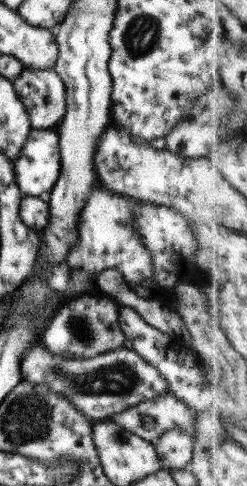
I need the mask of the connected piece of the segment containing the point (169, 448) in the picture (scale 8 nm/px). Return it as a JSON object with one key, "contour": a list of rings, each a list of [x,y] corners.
{"contour":[[[171,428],[158,437],[154,448],[161,460],[161,469],[188,469],[194,450],[194,439],[187,430]]]}

